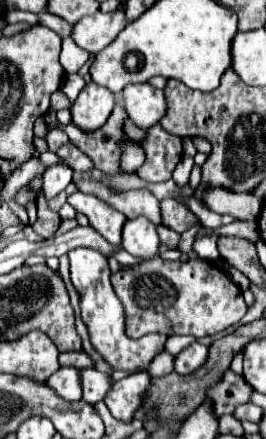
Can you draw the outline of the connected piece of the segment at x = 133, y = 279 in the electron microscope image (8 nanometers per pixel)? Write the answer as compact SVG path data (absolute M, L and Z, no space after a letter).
M190 258L188 262L164 262L150 260L134 268L124 268L112 276L114 290L124 308L126 334L140 338L150 332L164 336L192 334L196 338L218 334L246 314L242 290L226 276L222 268L202 258Z

